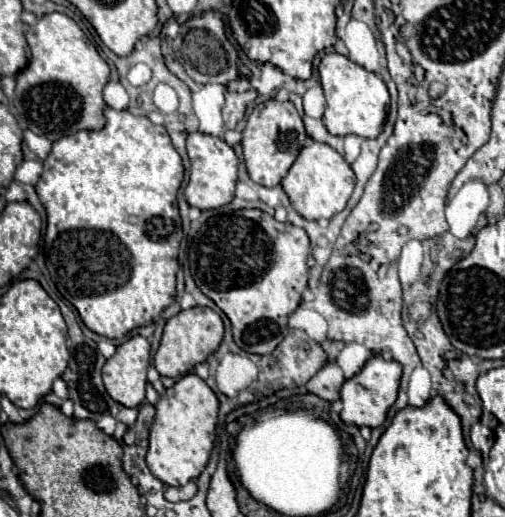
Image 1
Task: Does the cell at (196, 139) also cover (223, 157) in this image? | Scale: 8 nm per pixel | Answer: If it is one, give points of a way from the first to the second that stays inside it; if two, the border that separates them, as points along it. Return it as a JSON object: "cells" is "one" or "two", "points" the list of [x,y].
{"cells":"one","points":[[214,157]]}

